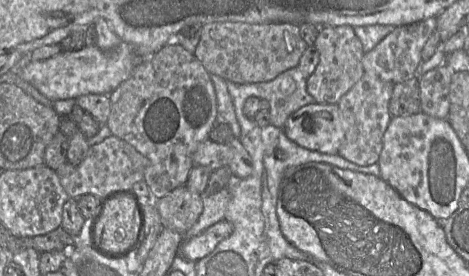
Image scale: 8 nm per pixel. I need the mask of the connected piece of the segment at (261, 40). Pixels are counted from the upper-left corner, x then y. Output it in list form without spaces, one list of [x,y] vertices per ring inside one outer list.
[[[215,22],[201,27],[201,37],[194,56],[204,68],[226,81],[237,84],[271,81],[281,73],[297,67],[308,45],[296,23],[250,24]]]

